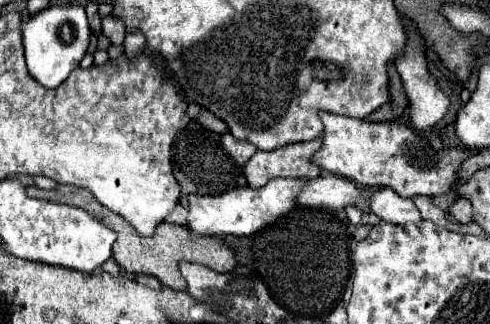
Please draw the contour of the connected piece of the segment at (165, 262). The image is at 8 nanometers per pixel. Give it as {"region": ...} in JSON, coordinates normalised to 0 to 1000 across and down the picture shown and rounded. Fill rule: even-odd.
{"region":[[[59,574],[55,599],[67,611],[100,611],[112,623],[129,623],[129,630],[153,630],[165,636],[173,648],[182,648],[198,679],[206,679],[210,691],[218,691],[227,710],[239,716],[239,741],[231,753],[231,790],[239,802],[243,821],[251,821],[259,840],[271,846],[304,846],[324,858],[337,883],[349,883],[353,895],[378,895],[382,870],[365,840],[365,815],[369,809],[398,809],[410,821],[422,821],[439,840],[471,840],[484,821],[480,802],[480,778],[447,735],[398,735],[382,716],[378,698],[361,698],[361,691],[324,691],[324,710],[312,728],[288,728],[284,716],[276,716],[276,704],[267,691],[259,691],[243,660],[227,654],[222,642],[210,642],[182,586],[173,580],[157,580],[157,574],[116,574],[112,586],[84,586],[76,574]]]}

